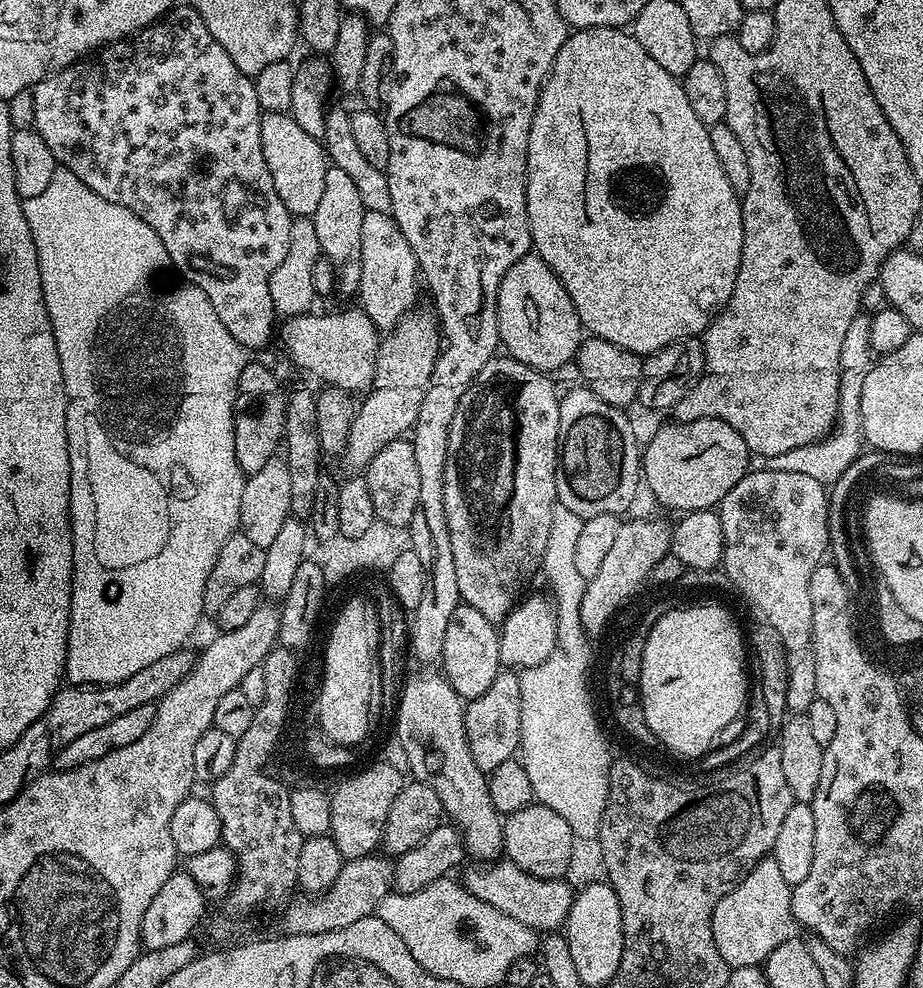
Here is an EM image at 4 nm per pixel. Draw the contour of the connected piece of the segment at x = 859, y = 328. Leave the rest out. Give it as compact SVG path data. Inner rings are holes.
M871 315L855 316L850 322L842 341L842 351L838 358L838 414L832 431L823 440L817 440L810 446L790 450L786 454L767 457L767 467L774 470L786 470L789 474L806 474L809 478L818 478L825 486L832 486L847 472L847 468L862 456L864 431L862 430L862 386L866 383L866 374L870 374L874 363L874 353L870 346Z

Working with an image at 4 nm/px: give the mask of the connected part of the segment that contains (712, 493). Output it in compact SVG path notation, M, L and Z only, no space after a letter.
M704 416L700 420L691 420L685 424L679 422L671 422L672 424L664 424L652 437L649 438L648 444L643 445L642 448L642 484L645 489L649 488L652 491L652 496L664 508L673 508L676 514L683 514L685 512L703 512L705 510L712 510L719 505L722 498L726 498L726 494L730 494L730 490L734 490L734 486L738 486L738 482L750 470L750 453L746 442L742 442L742 434L738 434L738 430L734 430L734 426L730 426L721 420L715 420L709 416Z

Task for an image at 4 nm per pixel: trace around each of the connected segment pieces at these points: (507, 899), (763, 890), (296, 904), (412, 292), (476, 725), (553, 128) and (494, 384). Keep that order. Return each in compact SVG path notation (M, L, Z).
M500 858L495 862L472 862L463 872L463 887L474 894L474 898L482 898L486 906L494 906L494 910L510 914L514 922L522 922L522 926L537 934L547 934L565 927L574 895L574 888L567 884L567 879L547 880L534 874L526 874L526 870L507 858Z
M765 858L759 860L740 879L734 890L730 890L730 894L726 894L722 902L718 902L718 906L714 906L714 946L718 946L718 954L726 958L729 969L763 965L770 950L782 946L782 942L794 935L792 889L793 885L782 878L778 862Z
M373 854L362 858L354 858L353 860L345 860L338 878L334 878L334 886L330 886L315 898L300 894L289 899L283 905L282 913L284 912L284 917L281 918L280 924L284 928L281 929L287 935L293 936L294 934L322 934L330 930L342 930L346 926L354 926L354 922L373 915L379 909L380 903L388 899L388 894L393 891L393 888L394 864L387 855Z
M365 212L362 218L362 282L358 293L359 307L374 322L378 330L390 330L417 307L416 299L422 296L420 267L406 242L406 234L396 225L390 214Z
M502 670L485 694L465 705L464 729L471 757L485 774L515 757L521 736L521 684L515 671Z
M582 28L573 31L562 46L562 50L558 50L558 58L554 58L552 72L544 81L544 89L540 91L538 106L534 110L534 122L530 126L530 146L528 147L526 210L528 211L532 247L535 255L540 256L542 262L546 262L546 266L550 266L550 270L554 270L554 274L560 279L562 286L566 286L566 294L570 294L570 302L574 302L574 310L578 314L585 333L602 338L606 342L614 342L614 346L618 346L622 350L630 350L635 356L641 358L651 356L653 352L662 350L666 345L673 344L676 340L699 337L708 329L708 323L726 306L730 294L734 294L734 282L738 278L738 266L742 262L742 210L740 209L742 200L734 190L734 186L730 186L730 181L726 179L726 170L722 170L722 166L718 162L718 154L714 154L714 145L710 143L708 129L709 125L703 124L698 118L698 114L694 114L690 101L686 99L686 90L683 83L677 77L671 76L666 70L662 70L662 66L658 66L658 62L654 62L654 58L650 58L650 54L646 54L646 50L642 50L642 46L638 46L638 42L632 37L631 31L624 28Z
M493 358L489 364L482 366L478 378L462 394L454 422L450 422L450 446L446 450L446 478L444 479L444 501L446 502L446 526L450 530L450 550L454 554L454 574L458 578L460 599L465 604L474 606L491 624L501 625L525 595L524 587L532 575L541 571L546 541L550 535L550 514L556 509L556 469L558 467L558 441L560 439L560 396L543 372L535 372L530 366L511 358Z

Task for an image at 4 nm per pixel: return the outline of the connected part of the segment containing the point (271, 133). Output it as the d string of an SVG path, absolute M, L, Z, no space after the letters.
M264 112L260 118L260 129L262 154L266 158L270 178L274 178L274 190L278 190L278 198L282 198L286 210L293 217L312 217L322 199L330 167L323 143L306 134L306 130L302 130L302 126L298 126L296 119L287 112Z

